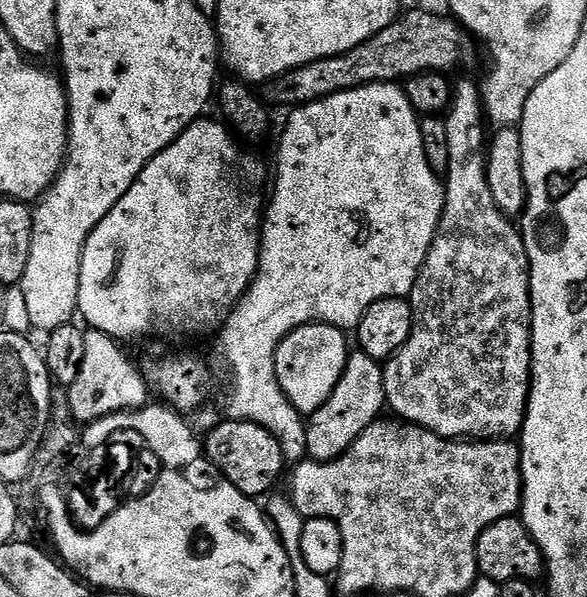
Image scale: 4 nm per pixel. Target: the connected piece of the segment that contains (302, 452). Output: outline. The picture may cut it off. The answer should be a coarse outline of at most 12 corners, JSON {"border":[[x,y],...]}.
{"border":[[399,83],[301,104],[219,329],[227,415],[308,456],[304,324],[411,297],[444,209]]}

